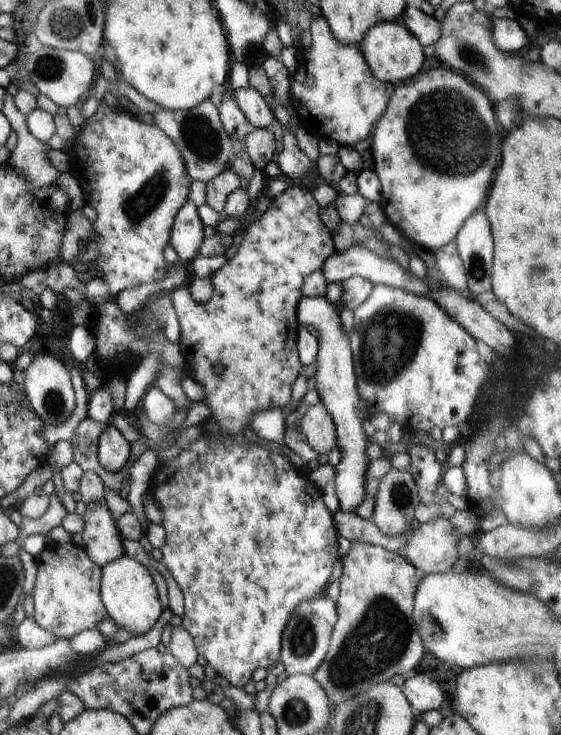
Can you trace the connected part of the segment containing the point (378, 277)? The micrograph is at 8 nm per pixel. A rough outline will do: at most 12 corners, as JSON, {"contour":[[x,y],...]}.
{"contour":[[354,245],[322,265],[326,284],[361,276],[429,296],[426,278]]}

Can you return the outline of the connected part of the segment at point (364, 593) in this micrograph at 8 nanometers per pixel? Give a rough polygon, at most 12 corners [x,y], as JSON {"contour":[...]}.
{"contour":[[356,541],[313,674],[332,710],[426,651],[418,569]]}

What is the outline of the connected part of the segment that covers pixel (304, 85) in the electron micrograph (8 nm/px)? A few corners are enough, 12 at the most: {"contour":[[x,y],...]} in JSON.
{"contour":[[323,16],[297,48],[290,105],[318,139],[370,138],[395,85]]}

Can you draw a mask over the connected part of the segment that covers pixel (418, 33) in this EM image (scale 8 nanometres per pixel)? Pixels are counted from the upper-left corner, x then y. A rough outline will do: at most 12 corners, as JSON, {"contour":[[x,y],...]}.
{"contour":[[406,6],[399,21],[425,47],[436,44],[441,24]]}

